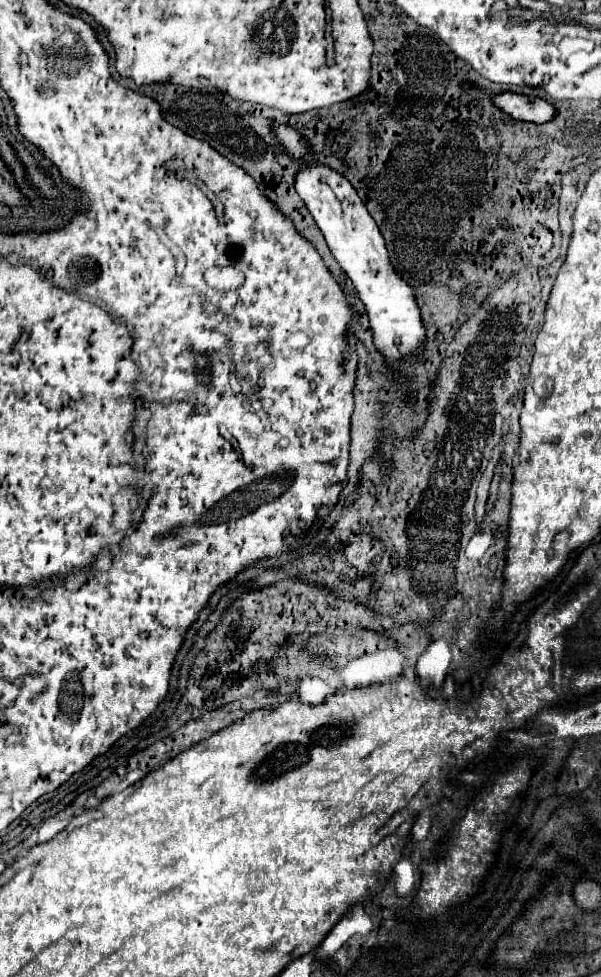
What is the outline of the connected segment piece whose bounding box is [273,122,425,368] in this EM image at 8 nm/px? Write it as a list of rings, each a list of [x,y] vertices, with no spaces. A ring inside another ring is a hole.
[[[273,122],[273,134],[279,146],[285,150],[285,154],[291,158],[291,162],[299,166],[295,174],[295,190],[307,204],[335,260],[357,288],[359,298],[365,304],[371,322],[377,350],[387,358],[389,368],[397,366],[401,356],[419,352],[419,348],[425,342],[425,326],[421,322],[411,286],[401,280],[401,276],[393,270],[389,262],[389,254],[385,248],[385,240],[379,232],[379,226],[375,224],[375,220],[371,218],[365,204],[361,202],[355,188],[345,176],[333,172],[333,168],[329,166],[321,166],[321,164],[315,166],[309,162],[309,154],[311,154],[309,142],[301,136],[297,128],[289,124]]]

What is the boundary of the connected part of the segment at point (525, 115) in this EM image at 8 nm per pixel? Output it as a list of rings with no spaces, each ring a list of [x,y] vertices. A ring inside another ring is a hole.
[[[501,92],[493,96],[493,104],[497,104],[497,108],[501,108],[501,112],[505,112],[507,116],[513,116],[517,120],[525,120],[525,122],[533,122],[533,124],[545,124],[553,118],[553,106],[547,104],[541,98],[533,98],[533,96],[523,96],[523,94],[515,94],[515,92]]]

